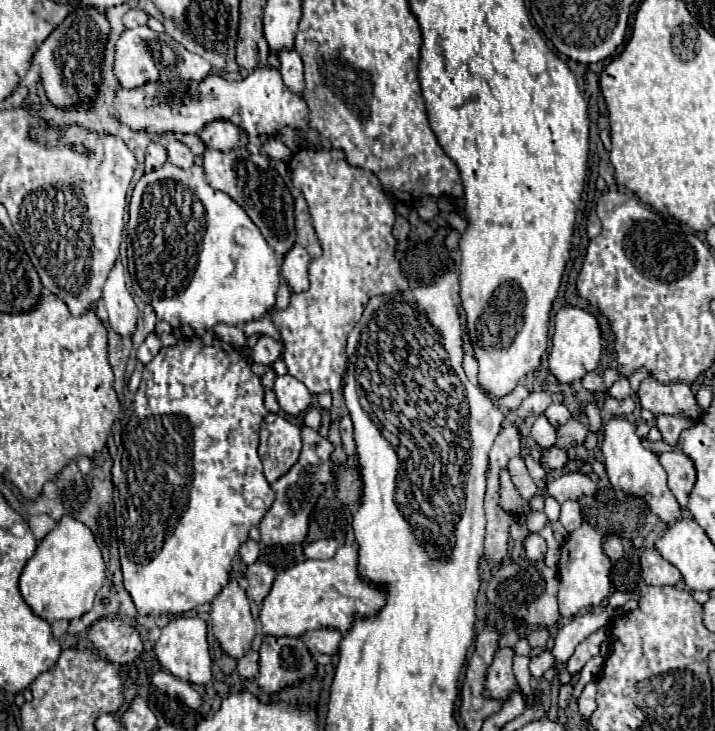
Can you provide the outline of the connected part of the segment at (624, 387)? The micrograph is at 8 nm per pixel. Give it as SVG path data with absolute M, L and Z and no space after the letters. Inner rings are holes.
M619 377L611 387L609 387L609 395L615 399L625 399L631 395L631 387L629 387L629 379L627 377Z

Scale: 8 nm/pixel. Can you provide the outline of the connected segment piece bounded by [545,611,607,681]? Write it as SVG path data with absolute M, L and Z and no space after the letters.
M593 611L579 613L567 625L563 625L555 637L555 647L553 647L553 655L557 659L557 665L555 665L555 669L545 673L545 679L551 681L557 673L557 667L561 667L573 655L573 649L585 637L589 637L591 633L595 633L603 625L607 625L607 617L603 613L593 613Z

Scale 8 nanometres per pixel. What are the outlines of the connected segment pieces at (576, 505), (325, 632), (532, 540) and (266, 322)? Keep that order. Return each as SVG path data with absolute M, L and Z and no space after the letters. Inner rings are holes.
M567 499L563 505L561 505L561 515L559 515L559 521L561 525L573 533L581 527L583 523L583 515L581 515L581 503L577 499Z
M317 629L317 631L307 631L299 639L305 643L309 651L319 651L325 655L333 655L337 651L337 645L341 641L341 633L337 629Z
M529 533L523 541L525 545L525 553L529 559L533 561L541 561L545 557L545 551L547 551L547 543L545 539L539 535L539 533Z
M265 315L265 317L261 317L259 321L247 323L247 325L243 327L243 333L245 333L245 335L255 335L255 333L271 335L271 337L275 337L277 341L283 342L282 338L279 337L279 331L275 329L275 325L273 325L273 321L271 321L271 315Z

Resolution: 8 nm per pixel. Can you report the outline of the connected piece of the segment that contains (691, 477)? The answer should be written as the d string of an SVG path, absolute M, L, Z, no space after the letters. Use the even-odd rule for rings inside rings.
M681 449L661 453L659 461L661 461L661 467L667 471L667 487L671 489L671 493L675 495L681 511L685 513L689 493L693 491L695 481L697 481L695 465L689 459L689 455L685 455Z

